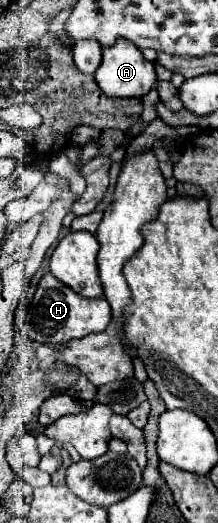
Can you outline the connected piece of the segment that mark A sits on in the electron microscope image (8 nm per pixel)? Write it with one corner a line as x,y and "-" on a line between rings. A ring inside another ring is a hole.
116,39
112,47
102,49
102,63
94,73
100,89
110,97
144,97
156,85
154,63
146,61
142,51
128,39

